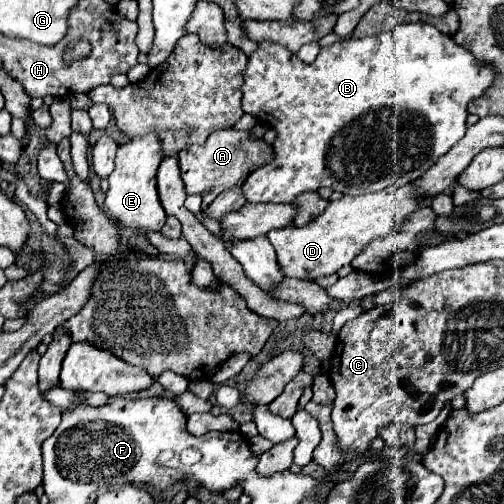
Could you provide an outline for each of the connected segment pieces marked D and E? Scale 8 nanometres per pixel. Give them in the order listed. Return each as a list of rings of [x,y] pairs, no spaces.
[[[413,184],[403,188],[389,186],[375,194],[363,196],[343,196],[329,202],[323,214],[313,218],[303,228],[287,226],[281,230],[271,230],[267,234],[269,242],[277,252],[277,264],[283,276],[299,280],[317,280],[321,276],[335,274],[341,266],[351,264],[351,260],[377,236],[387,236],[407,220],[407,216],[419,210],[423,202],[415,196]]]
[[[157,134],[135,136],[127,144],[119,146],[115,158],[115,170],[109,176],[109,192],[105,196],[105,206],[107,212],[113,216],[113,220],[139,232],[163,228],[167,214],[159,202],[157,178],[155,178],[161,160],[163,160],[163,148]]]

